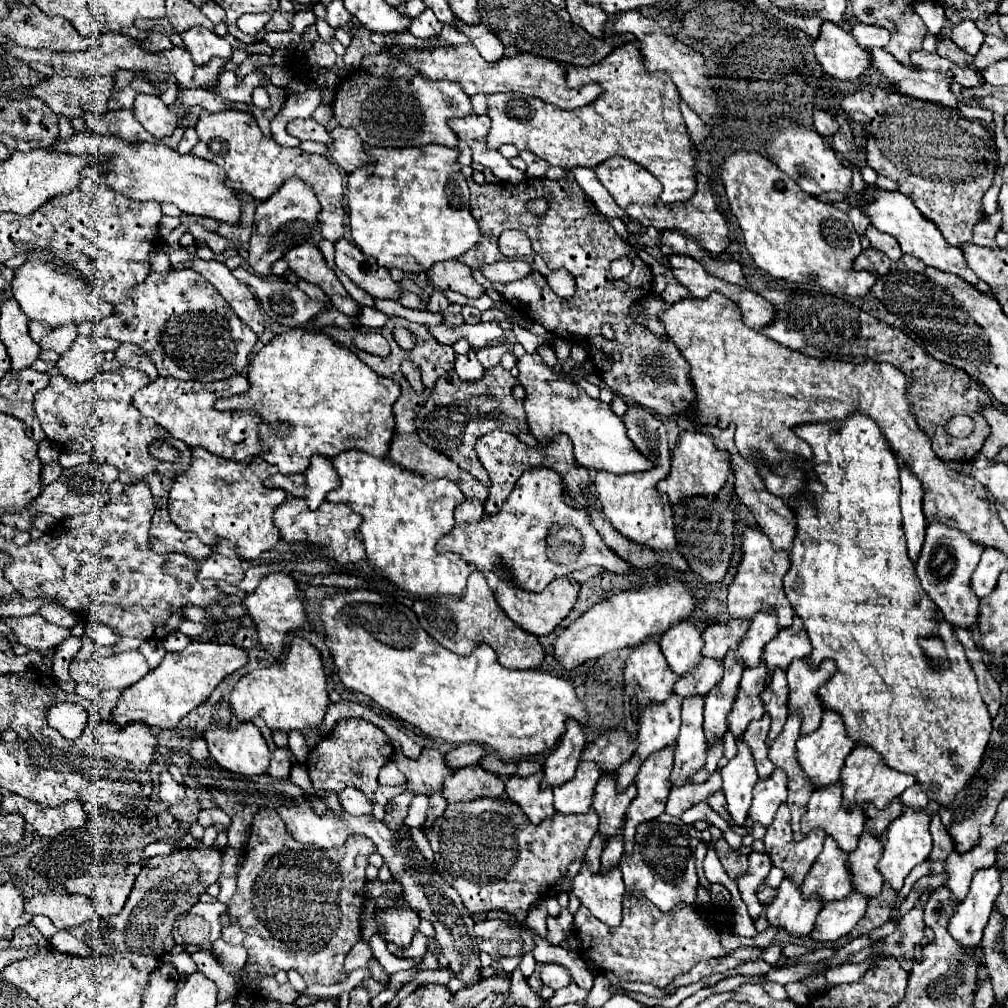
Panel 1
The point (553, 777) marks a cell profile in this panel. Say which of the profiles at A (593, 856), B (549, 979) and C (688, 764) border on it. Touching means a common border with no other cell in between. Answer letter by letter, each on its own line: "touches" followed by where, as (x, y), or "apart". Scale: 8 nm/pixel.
A: apart
B: apart
C: apart

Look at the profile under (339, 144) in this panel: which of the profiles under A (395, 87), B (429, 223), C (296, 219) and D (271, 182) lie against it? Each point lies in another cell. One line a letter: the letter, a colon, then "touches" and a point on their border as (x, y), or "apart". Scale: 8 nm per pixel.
A: touches (355, 131)
B: touches (363, 164)
C: apart
D: touches (335, 165)

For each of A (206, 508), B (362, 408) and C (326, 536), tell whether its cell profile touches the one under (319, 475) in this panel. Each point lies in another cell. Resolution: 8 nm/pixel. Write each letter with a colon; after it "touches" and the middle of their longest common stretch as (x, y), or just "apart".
A: touches (275, 488)
B: touches (307, 466)
C: touches (306, 501)

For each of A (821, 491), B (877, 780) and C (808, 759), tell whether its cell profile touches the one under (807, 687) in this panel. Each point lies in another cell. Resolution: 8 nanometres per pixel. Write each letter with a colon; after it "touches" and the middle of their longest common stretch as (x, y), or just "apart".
A: touches (827, 680)
B: apart
C: touches (817, 726)

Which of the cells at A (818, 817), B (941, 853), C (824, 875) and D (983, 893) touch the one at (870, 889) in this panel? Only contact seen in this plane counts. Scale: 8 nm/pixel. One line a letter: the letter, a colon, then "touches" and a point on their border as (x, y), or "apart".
A: touches (857, 840)
B: apart
C: touches (850, 870)
D: apart

